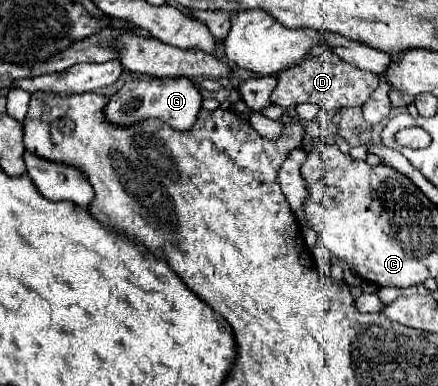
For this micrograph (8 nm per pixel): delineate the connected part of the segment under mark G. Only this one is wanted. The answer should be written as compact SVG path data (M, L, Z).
M186 76L154 78L154 80L144 80L144 82L132 80L132 82L126 82L110 98L104 114L110 122L120 124L120 126L130 126L130 124L136 124L136 122L146 120L146 118L158 118L176 130L188 130L196 122L196 116L200 112L200 102L202 102L200 90Z

